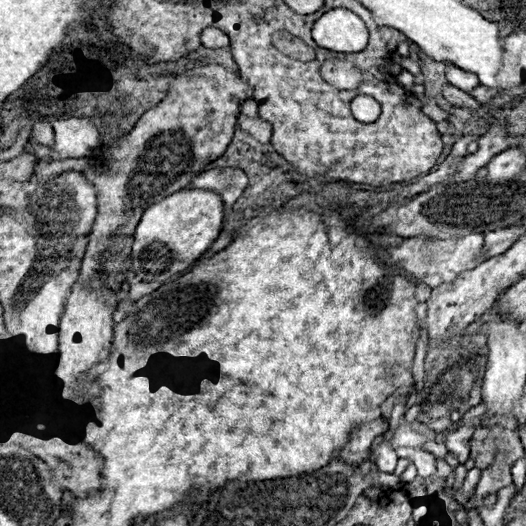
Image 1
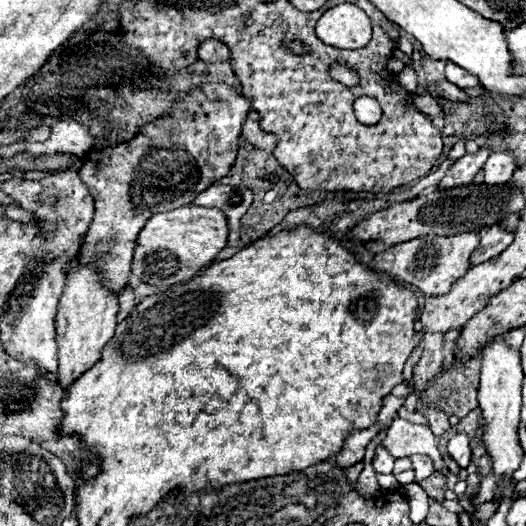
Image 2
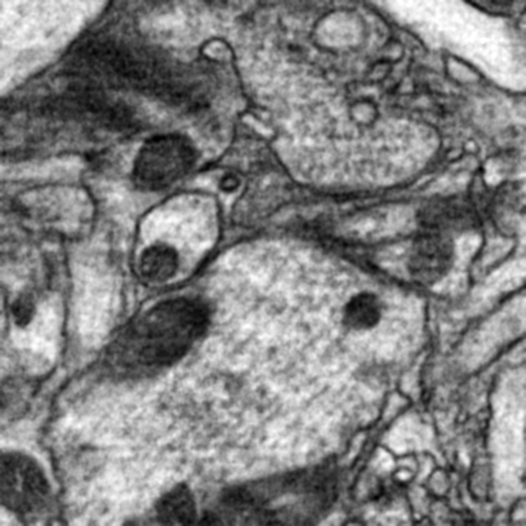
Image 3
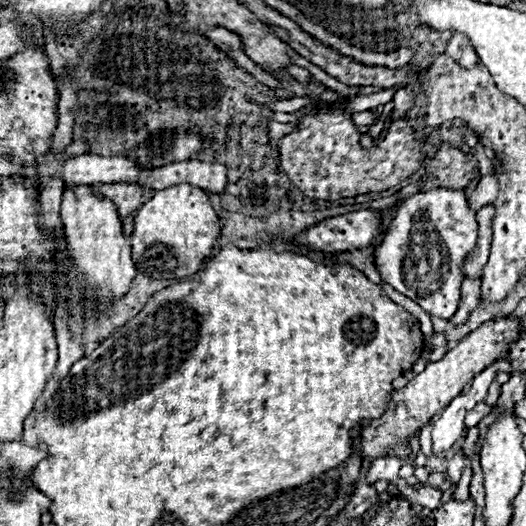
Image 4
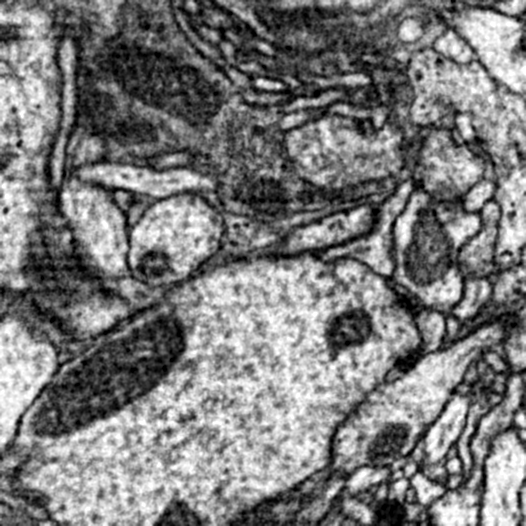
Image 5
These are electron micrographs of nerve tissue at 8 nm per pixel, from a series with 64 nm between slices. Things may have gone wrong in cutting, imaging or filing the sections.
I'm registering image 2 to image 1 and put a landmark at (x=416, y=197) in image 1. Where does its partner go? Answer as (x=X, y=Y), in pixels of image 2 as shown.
(x=414, y=201)

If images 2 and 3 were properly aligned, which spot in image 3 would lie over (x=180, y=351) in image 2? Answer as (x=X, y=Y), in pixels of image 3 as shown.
(x=179, y=361)

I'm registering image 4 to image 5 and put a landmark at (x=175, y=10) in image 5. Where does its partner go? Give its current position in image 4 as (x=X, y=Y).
(x=174, y=0)

